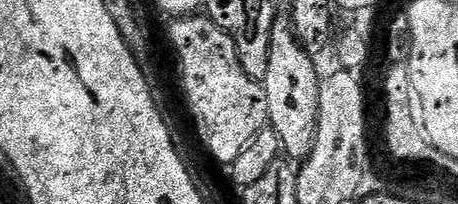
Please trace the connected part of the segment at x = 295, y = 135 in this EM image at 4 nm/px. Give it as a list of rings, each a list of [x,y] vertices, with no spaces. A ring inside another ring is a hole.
[[[277,16],[270,39],[270,59],[262,84],[268,104],[268,125],[278,135],[281,150],[292,159],[311,158],[312,149],[315,147],[316,131],[320,128],[319,97],[322,73],[316,70],[316,65],[312,61],[315,61],[313,54],[307,53],[296,38],[296,32],[292,29],[291,16]]]

